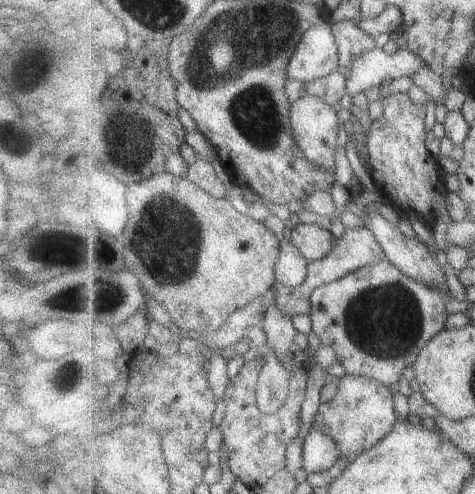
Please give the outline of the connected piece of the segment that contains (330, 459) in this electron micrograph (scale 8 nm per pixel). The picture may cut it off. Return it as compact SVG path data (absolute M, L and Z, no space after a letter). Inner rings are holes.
M312 428L304 438L303 470L307 474L331 468L340 456L338 444L329 435Z

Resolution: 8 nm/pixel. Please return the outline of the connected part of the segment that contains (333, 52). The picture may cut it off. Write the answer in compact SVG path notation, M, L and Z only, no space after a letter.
M331 23L311 27L302 36L297 49L287 65L289 80L302 80L306 83L338 70L340 62L338 39Z

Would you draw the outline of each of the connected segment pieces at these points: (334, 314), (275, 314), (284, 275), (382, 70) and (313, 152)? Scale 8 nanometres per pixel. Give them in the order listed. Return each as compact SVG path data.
M389 259L369 265L349 273L346 277L320 286L310 296L312 309L310 320L312 331L325 345L332 346L337 353L337 361L343 366L345 374L363 375L393 388L403 372L413 366L418 354L429 341L445 329L447 322L447 301L451 297L448 290L436 283L426 285L408 277Z
M274 304L265 310L261 328L265 332L267 345L282 362L282 358L295 347L293 340L297 336L297 330L293 326L293 320Z
M282 243L276 264L276 280L282 285L296 287L306 279L309 265L310 261L293 243Z
M382 47L372 48L368 53L359 55L352 60L348 77L348 94L355 96L365 92L373 86L383 85L385 82L419 72L426 66L426 62L414 52L399 49L394 53L387 53Z
M305 95L290 106L290 127L294 138L306 157L316 167L323 170L335 170L335 150L337 150L337 132L339 118L333 105L327 104L323 98Z

